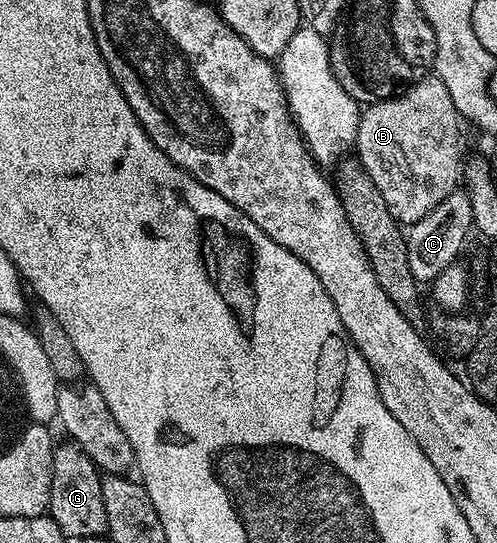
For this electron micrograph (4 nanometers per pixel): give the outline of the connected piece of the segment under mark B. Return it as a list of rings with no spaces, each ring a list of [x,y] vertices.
[[[434,73],[418,79],[389,99],[368,103],[362,108],[354,150],[359,164],[366,169],[369,177],[373,177],[373,185],[381,189],[381,197],[385,197],[385,205],[389,205],[389,213],[393,213],[401,225],[421,221],[460,186],[459,123],[461,116],[453,105],[453,97],[449,97],[445,85]]]

